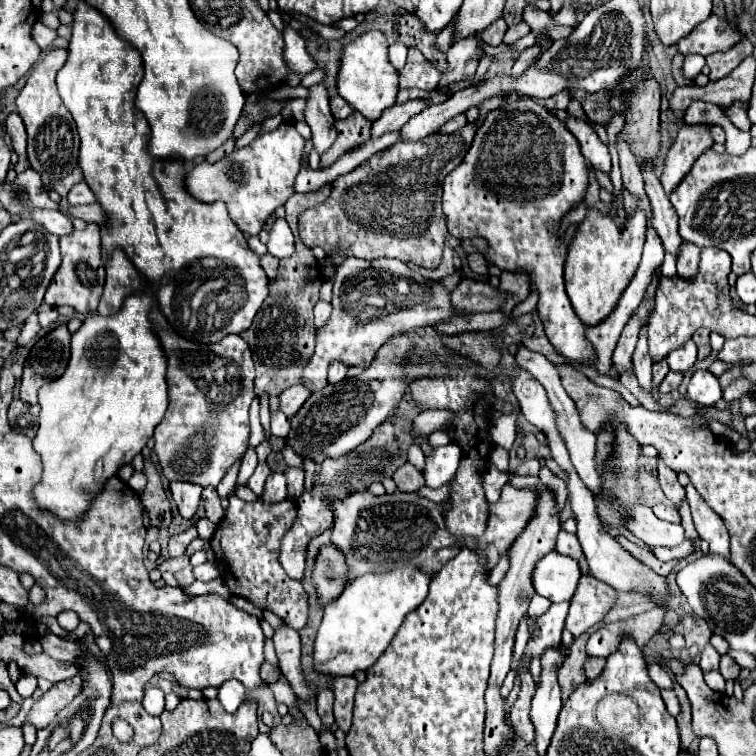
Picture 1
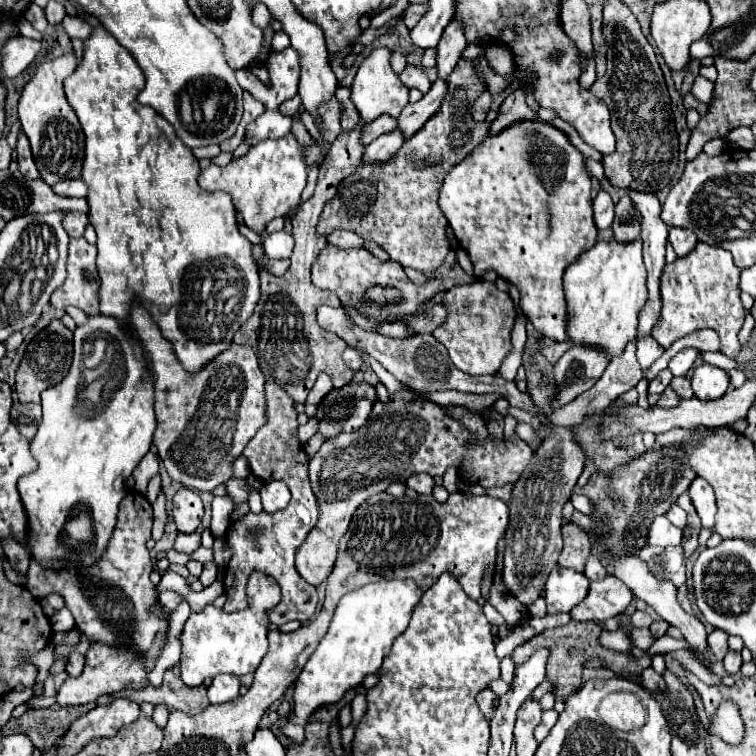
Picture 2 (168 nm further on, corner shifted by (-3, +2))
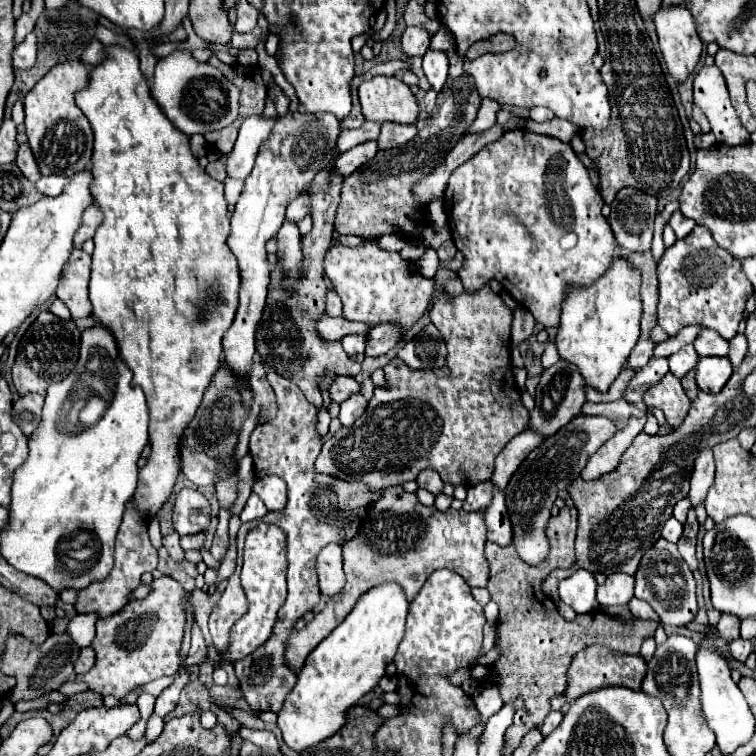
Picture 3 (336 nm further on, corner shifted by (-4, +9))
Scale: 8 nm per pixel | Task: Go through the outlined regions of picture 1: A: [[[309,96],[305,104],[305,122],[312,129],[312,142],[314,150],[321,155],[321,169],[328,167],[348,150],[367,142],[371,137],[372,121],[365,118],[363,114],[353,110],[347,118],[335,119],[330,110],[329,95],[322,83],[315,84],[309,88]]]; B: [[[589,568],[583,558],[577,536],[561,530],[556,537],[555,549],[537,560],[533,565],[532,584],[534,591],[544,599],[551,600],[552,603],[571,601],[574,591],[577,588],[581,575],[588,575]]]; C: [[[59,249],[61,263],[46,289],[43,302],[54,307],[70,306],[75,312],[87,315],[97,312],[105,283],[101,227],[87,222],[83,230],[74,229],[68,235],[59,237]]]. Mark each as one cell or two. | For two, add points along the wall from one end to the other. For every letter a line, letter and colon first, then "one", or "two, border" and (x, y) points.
A: two, border (335, 119), (333, 121), (336, 133), (335, 139), (320, 154)
B: two, border (555, 548), (560, 553), (571, 556), (578, 563), (581, 574)
C: one

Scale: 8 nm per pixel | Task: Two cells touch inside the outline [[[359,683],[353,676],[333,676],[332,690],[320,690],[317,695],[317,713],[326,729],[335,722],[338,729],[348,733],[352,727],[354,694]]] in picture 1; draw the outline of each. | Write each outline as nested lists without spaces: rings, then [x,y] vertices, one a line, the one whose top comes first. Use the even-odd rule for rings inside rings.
[[[333,676],[333,713],[338,729],[348,733],[352,727],[354,694],[359,683],[353,676]]]
[[[320,690],[317,695],[317,713],[322,719],[322,723],[326,726],[326,729],[335,723],[335,717],[333,713],[333,691],[332,690]]]

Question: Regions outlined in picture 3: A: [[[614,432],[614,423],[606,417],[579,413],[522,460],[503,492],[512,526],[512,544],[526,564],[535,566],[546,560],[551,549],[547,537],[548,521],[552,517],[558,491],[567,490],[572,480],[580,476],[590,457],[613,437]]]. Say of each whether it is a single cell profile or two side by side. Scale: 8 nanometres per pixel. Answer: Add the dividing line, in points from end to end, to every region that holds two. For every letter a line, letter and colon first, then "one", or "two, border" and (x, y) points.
A: one

